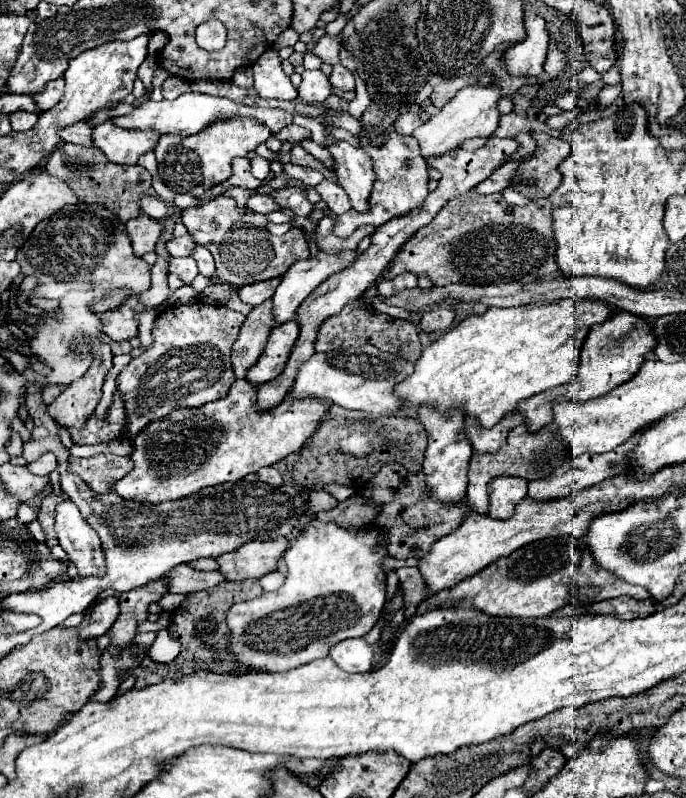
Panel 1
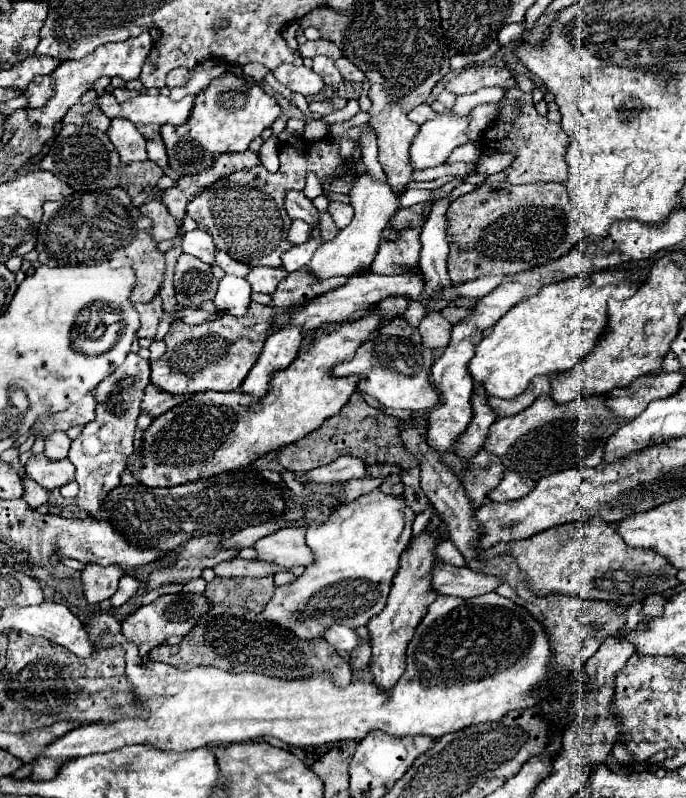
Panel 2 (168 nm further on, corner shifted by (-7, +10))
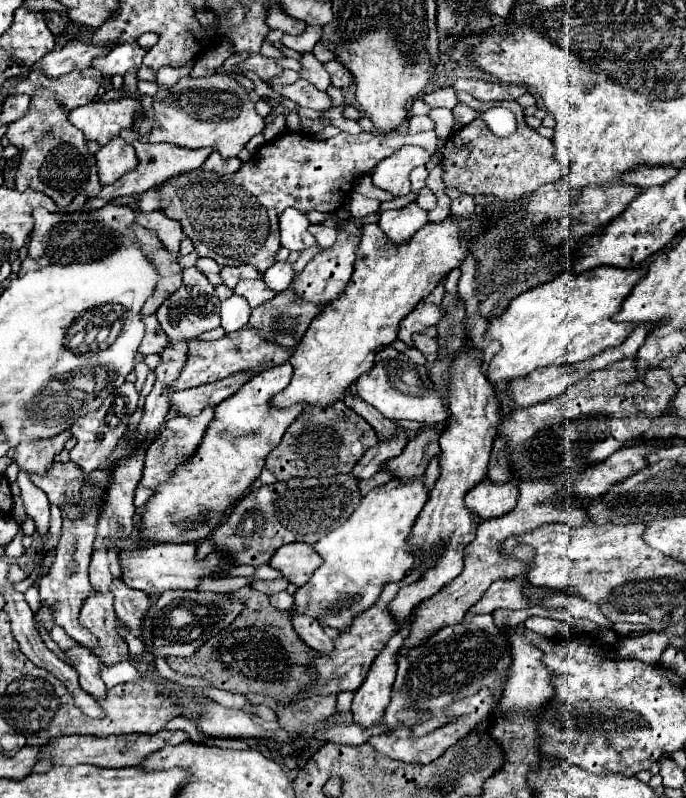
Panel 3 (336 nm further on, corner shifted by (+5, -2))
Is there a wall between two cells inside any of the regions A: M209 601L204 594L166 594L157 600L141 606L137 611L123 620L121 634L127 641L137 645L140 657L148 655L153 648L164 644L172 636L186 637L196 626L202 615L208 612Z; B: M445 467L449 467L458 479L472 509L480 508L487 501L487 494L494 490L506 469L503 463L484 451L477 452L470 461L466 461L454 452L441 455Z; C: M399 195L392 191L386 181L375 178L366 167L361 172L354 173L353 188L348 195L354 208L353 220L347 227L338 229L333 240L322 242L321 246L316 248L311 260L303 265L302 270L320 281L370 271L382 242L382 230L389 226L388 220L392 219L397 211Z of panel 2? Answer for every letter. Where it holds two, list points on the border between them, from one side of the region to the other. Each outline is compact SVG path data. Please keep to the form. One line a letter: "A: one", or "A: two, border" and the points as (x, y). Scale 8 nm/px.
A: one
B: one
C: one

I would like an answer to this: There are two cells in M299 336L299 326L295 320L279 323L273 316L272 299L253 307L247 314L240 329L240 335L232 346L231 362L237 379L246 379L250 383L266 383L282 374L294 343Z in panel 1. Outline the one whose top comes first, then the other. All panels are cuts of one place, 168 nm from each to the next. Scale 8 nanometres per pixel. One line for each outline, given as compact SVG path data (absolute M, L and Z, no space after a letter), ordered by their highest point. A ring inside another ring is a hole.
M272 299L253 307L232 346L231 362L237 379L245 379L246 372L262 355L270 333L281 323L273 316Z
M295 320L281 323L274 328L262 355L246 372L245 379L259 384L270 382L282 374L298 336L299 326Z

